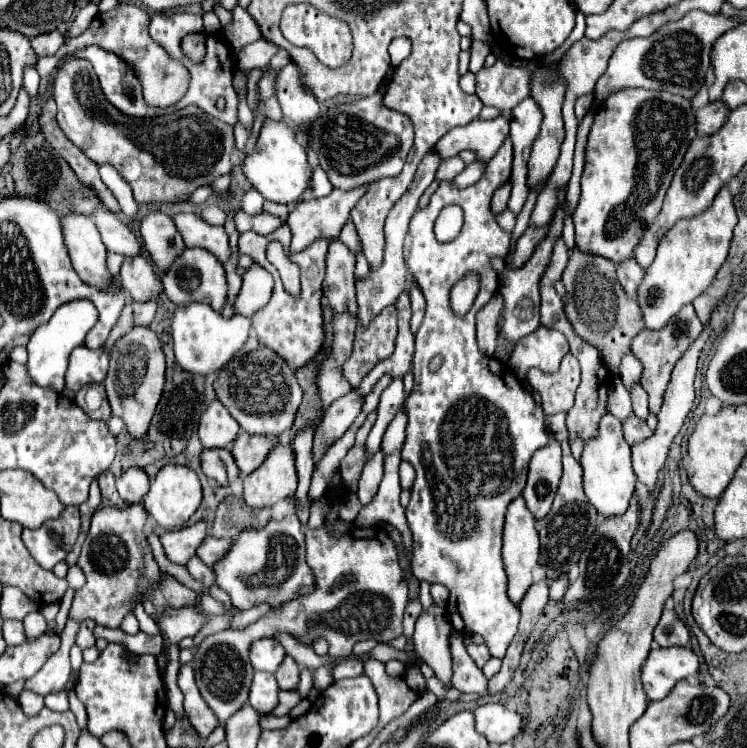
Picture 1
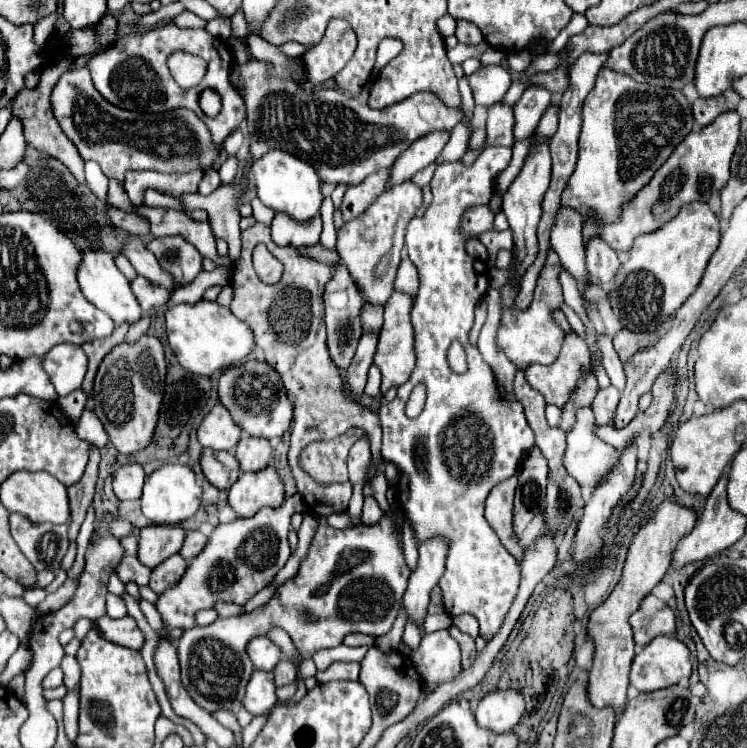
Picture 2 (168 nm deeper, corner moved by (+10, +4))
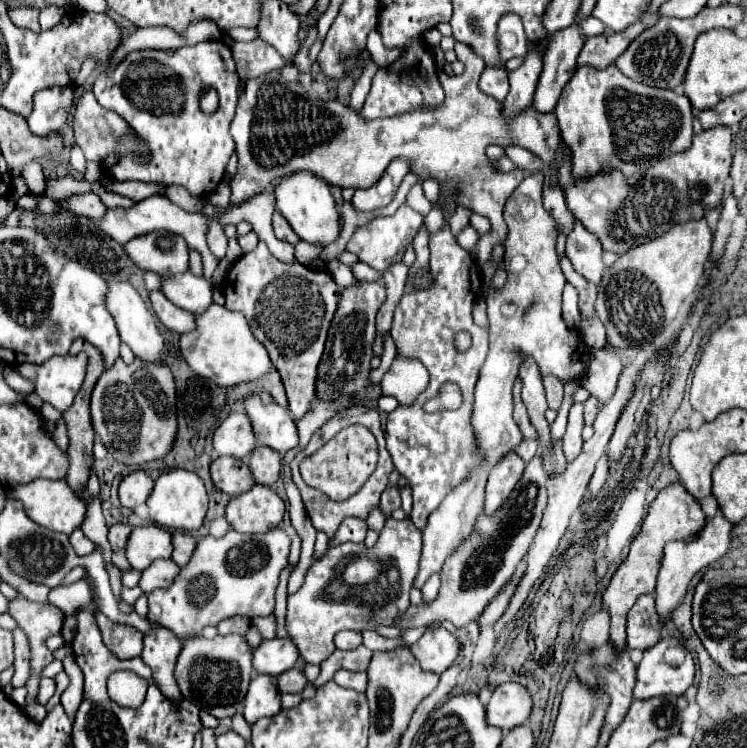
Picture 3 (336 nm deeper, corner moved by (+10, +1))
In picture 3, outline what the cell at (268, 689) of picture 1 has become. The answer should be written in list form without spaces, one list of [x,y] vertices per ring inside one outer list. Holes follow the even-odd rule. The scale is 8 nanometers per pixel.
[[[258,674],[250,682],[244,702],[244,718],[248,724],[254,724],[258,718],[264,716],[276,716],[280,712],[280,692],[276,686],[276,678]]]

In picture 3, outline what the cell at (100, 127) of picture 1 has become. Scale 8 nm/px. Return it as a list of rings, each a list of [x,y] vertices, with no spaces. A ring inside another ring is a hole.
[[[84,92],[74,114],[74,138],[82,148],[86,160],[96,164],[112,152],[118,138],[128,132],[128,124],[116,116],[116,112],[104,110],[92,92]]]

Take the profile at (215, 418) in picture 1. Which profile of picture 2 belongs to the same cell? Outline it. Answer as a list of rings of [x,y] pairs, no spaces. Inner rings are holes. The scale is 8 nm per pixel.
[[[214,405],[210,413],[202,419],[196,437],[202,447],[216,451],[234,451],[242,429],[232,421],[224,405]]]

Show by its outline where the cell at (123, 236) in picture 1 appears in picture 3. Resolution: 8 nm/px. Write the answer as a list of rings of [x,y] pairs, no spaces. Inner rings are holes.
[[[182,272],[164,278],[164,296],[170,298],[178,308],[198,316],[212,304],[212,284],[192,272]]]

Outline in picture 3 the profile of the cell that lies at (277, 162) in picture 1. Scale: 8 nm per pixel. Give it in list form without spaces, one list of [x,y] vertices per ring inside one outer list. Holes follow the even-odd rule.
[[[296,172],[292,176],[286,176],[278,184],[274,184],[274,196],[276,196],[276,208],[278,212],[288,220],[292,230],[304,240],[314,246],[328,246],[338,240],[342,224],[340,224],[340,212],[336,206],[336,200],[332,196],[330,184],[322,178],[310,174],[310,172]]]

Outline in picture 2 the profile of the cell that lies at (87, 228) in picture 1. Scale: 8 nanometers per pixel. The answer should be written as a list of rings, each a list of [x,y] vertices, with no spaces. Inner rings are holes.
[[[84,249],[82,253],[82,261],[78,265],[78,283],[82,293],[86,295],[88,301],[92,301],[98,309],[102,309],[104,313],[108,313],[114,323],[124,323],[124,321],[138,321],[142,317],[142,309],[134,297],[134,293],[130,291],[130,281],[116,269],[114,265],[114,257],[112,253],[106,253],[104,249]]]

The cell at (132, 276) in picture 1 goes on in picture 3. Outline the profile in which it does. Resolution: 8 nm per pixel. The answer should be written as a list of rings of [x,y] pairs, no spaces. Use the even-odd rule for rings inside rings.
[[[150,292],[150,302],[152,302],[156,316],[160,318],[160,322],[168,330],[174,330],[178,334],[186,334],[186,332],[192,332],[196,328],[194,316],[178,306],[174,306],[162,292]]]

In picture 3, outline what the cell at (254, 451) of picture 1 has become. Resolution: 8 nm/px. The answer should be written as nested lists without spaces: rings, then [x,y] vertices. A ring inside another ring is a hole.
[[[258,446],[250,456],[250,470],[254,480],[264,486],[272,486],[282,472],[282,456],[266,446]]]

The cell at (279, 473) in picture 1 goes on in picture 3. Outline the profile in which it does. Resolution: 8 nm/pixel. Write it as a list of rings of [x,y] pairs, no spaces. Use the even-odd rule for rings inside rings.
[[[256,484],[250,492],[234,496],[226,508],[228,524],[242,534],[268,532],[282,522],[282,516],[282,498],[262,484]]]

